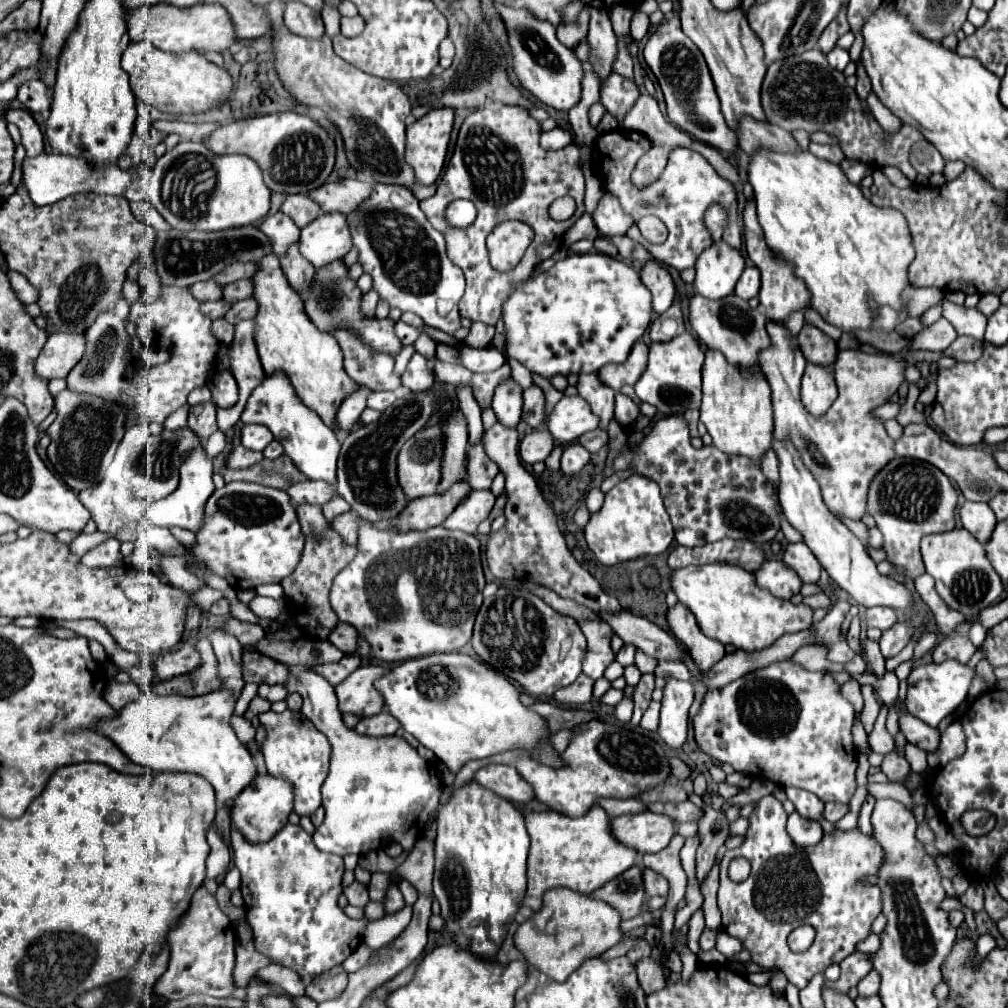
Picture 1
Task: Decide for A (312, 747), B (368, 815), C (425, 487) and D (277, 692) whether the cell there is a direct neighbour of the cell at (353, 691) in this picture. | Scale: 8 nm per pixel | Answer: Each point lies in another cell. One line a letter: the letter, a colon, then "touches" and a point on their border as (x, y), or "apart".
A: apart
B: touches (338, 701)
C: apart
D: apart

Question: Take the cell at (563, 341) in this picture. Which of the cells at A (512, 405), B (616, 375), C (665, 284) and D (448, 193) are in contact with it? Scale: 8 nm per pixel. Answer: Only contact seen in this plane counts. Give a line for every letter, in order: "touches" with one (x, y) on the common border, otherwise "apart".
A: apart
B: touches (624, 360)
C: touches (646, 287)
D: touches (510, 294)

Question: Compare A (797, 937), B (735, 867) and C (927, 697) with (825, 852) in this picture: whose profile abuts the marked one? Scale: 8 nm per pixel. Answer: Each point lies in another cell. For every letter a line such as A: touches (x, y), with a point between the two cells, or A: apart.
A: touches (796, 928)
B: touches (729, 866)
C: apart

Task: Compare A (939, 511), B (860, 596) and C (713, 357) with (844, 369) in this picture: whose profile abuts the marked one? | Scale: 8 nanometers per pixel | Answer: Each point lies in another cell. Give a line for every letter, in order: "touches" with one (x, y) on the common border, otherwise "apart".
A: touches (873, 479)
B: touches (811, 474)
C: touches (770, 398)

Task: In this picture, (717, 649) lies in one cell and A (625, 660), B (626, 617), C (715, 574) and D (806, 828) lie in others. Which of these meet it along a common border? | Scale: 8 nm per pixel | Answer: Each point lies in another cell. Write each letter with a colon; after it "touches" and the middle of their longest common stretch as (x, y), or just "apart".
A: apart
B: touches (676, 638)
C: touches (699, 625)
D: apart

